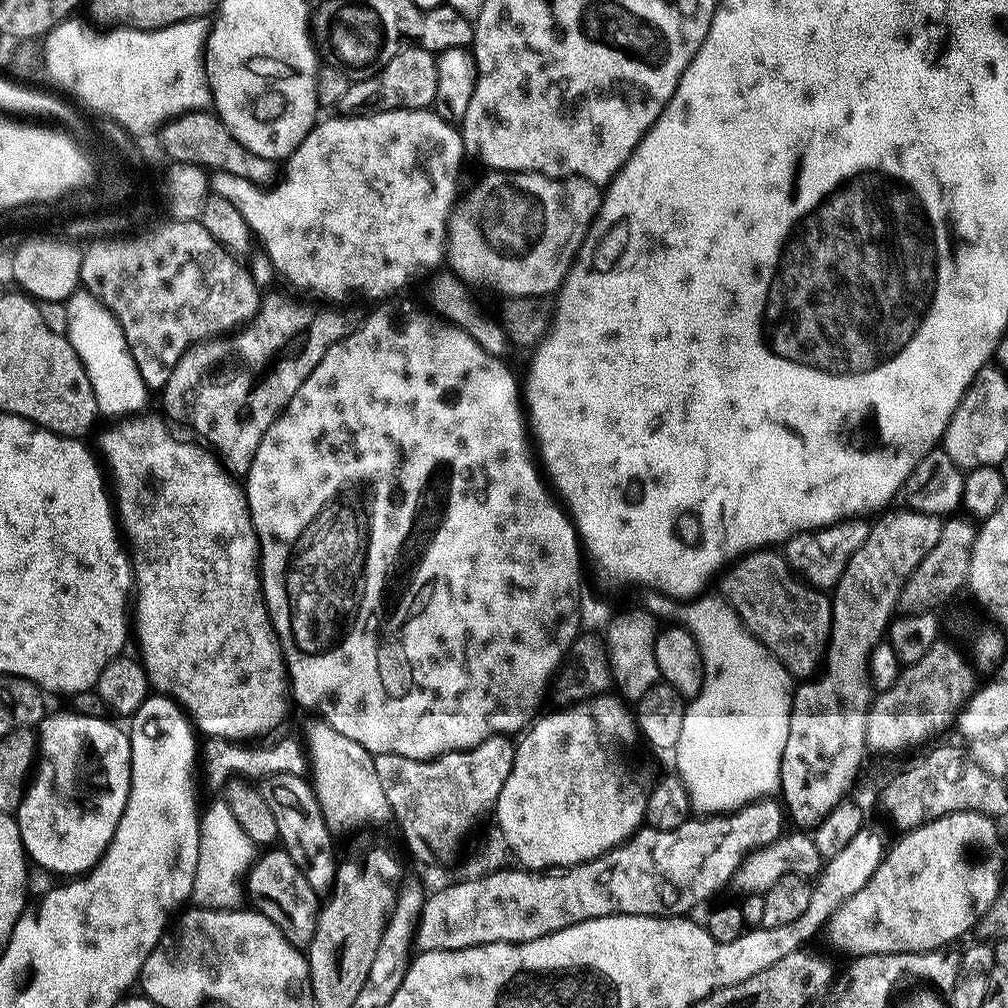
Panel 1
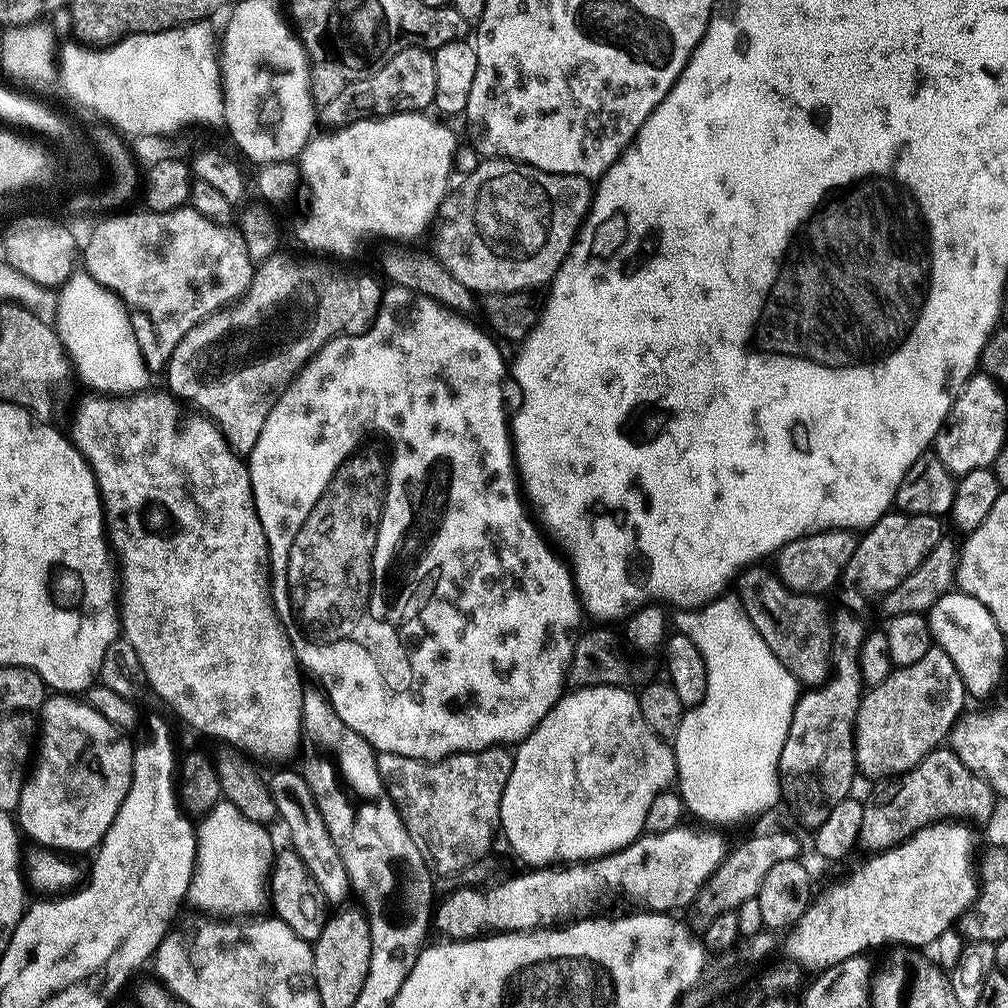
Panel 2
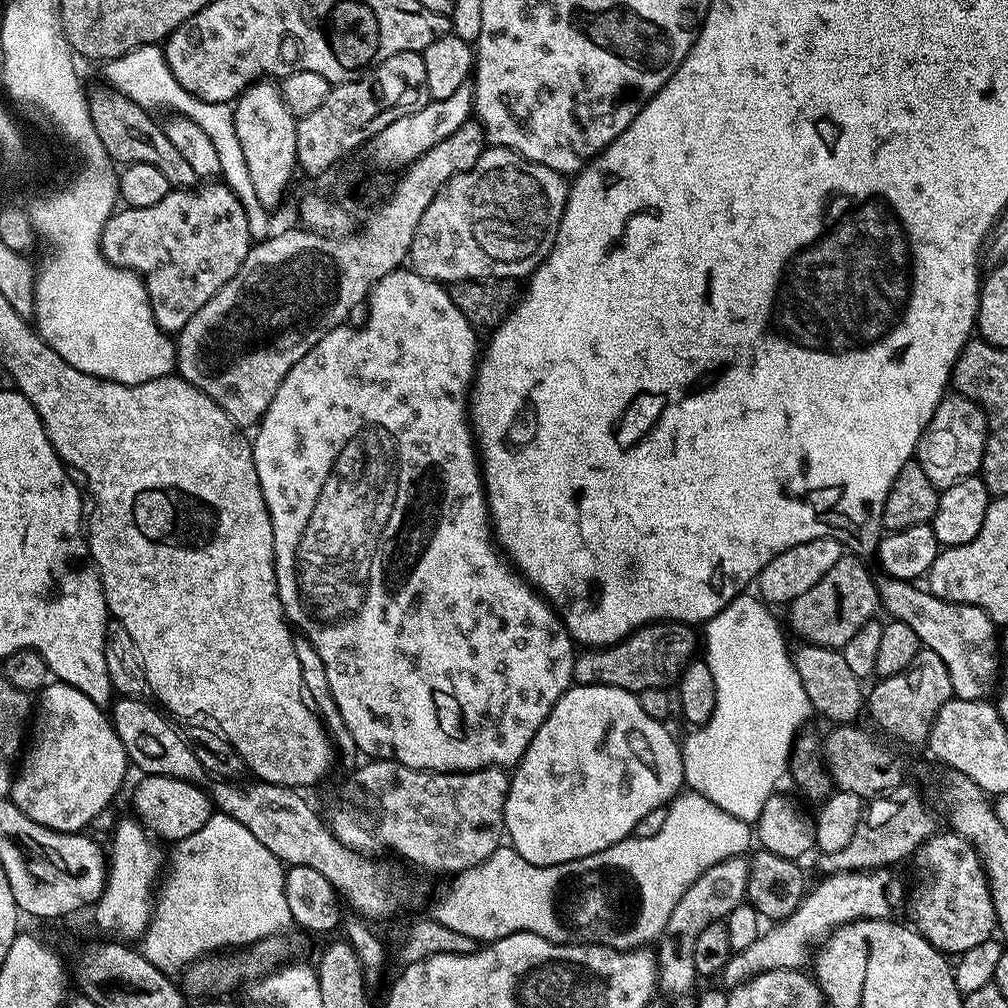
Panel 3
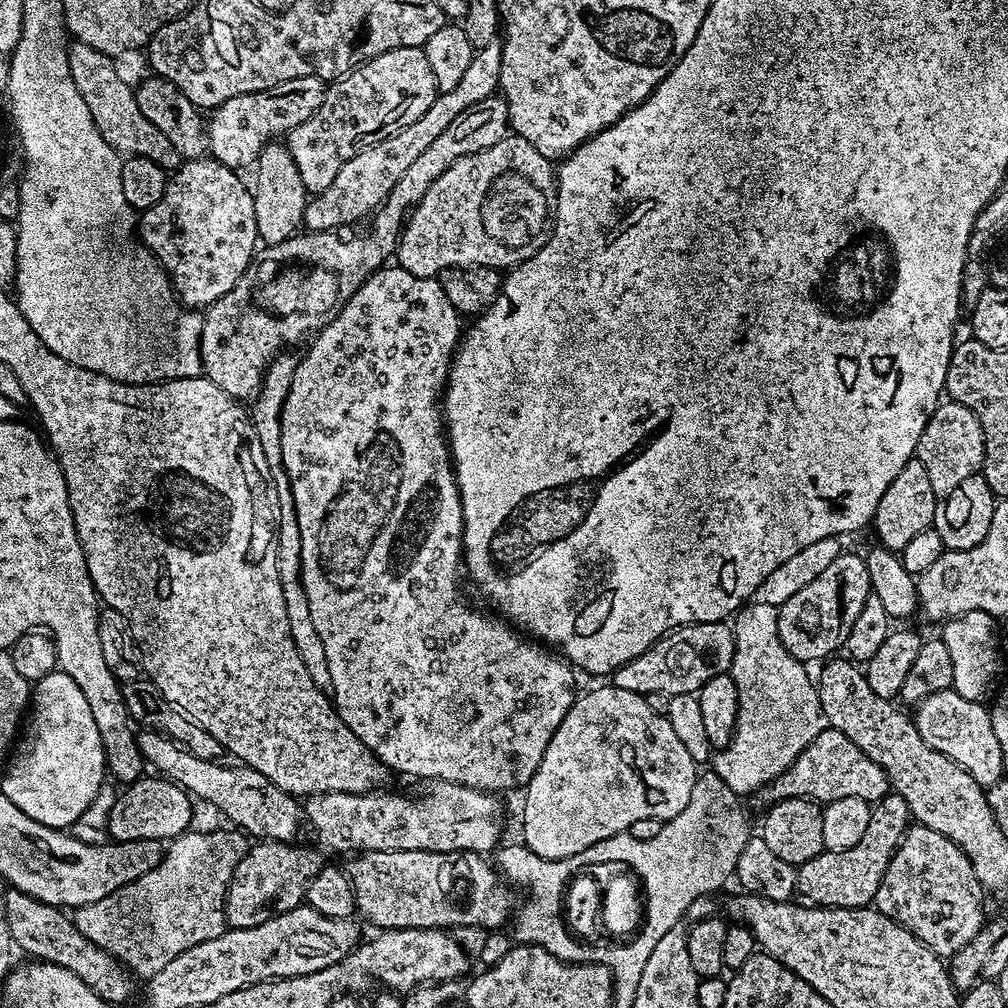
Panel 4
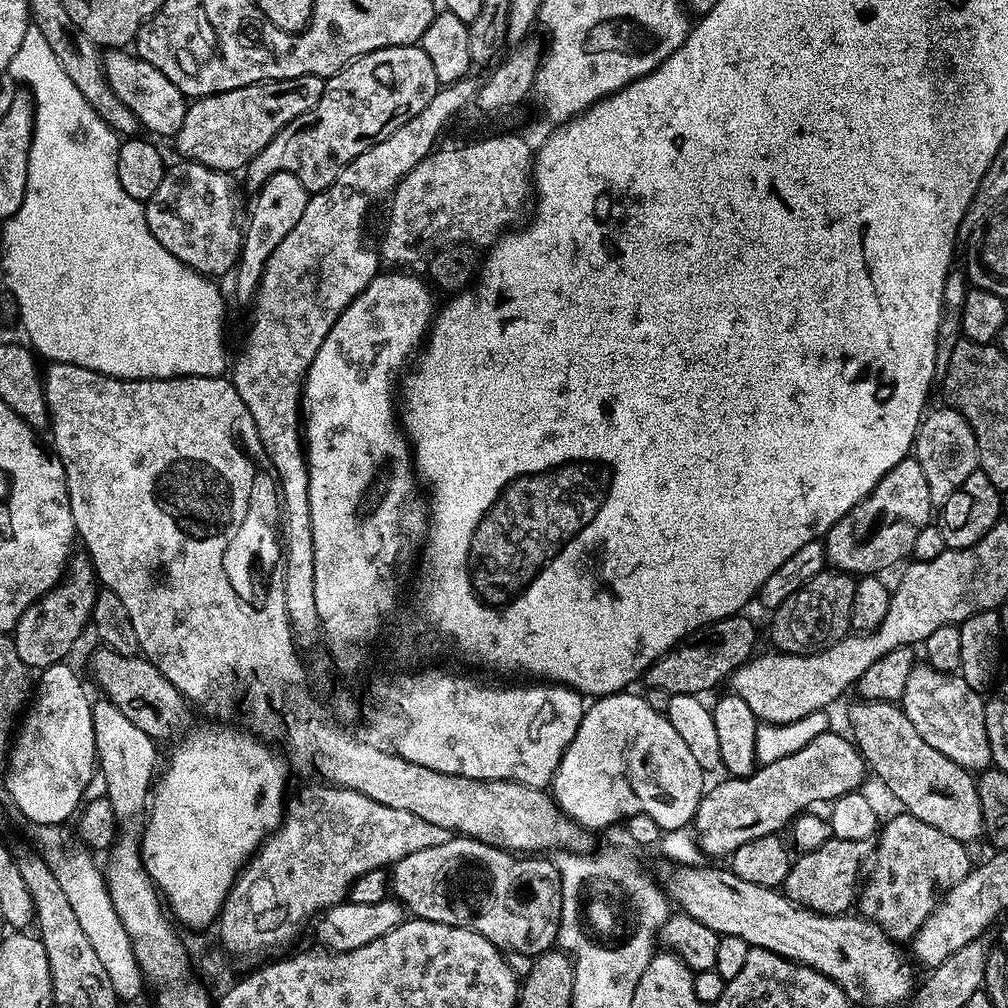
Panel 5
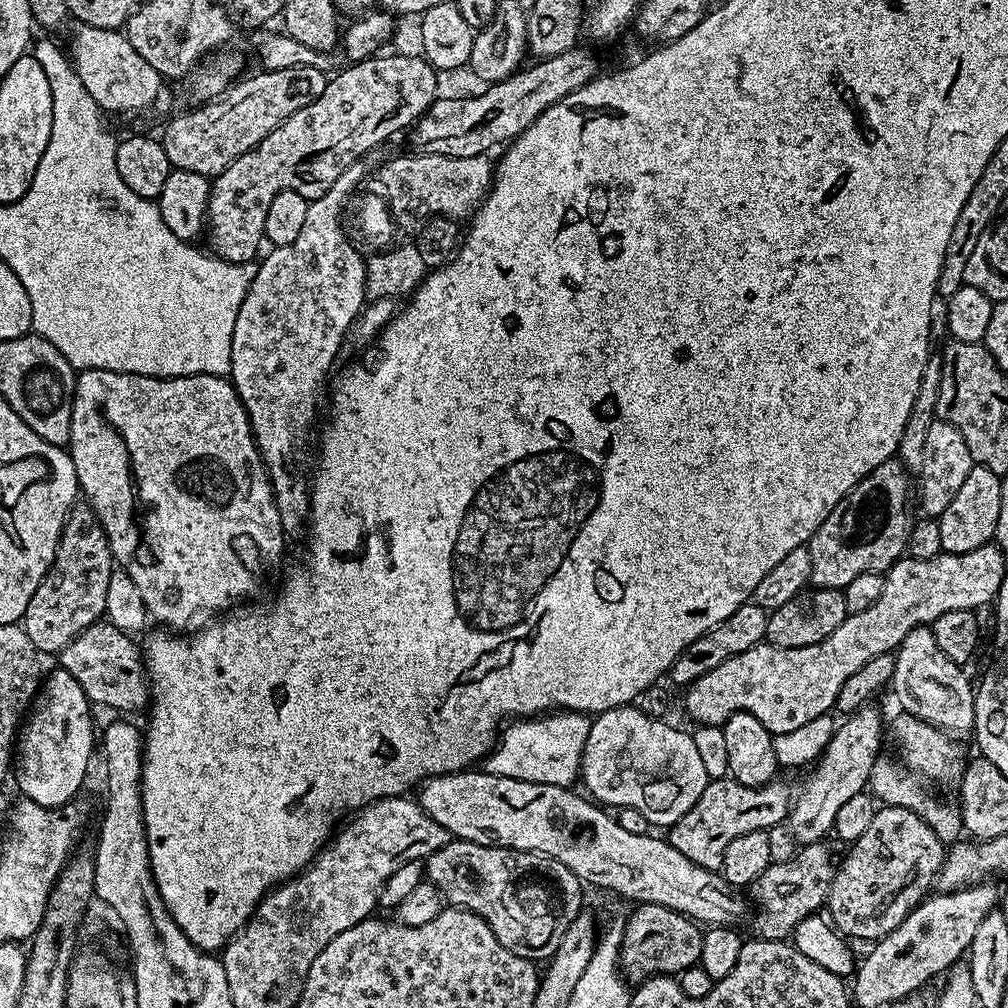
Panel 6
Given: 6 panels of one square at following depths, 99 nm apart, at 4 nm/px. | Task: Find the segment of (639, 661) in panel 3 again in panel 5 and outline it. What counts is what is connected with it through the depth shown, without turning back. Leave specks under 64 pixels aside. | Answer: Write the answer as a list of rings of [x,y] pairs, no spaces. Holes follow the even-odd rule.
[[[748,614],[715,620],[677,644],[671,651],[665,652],[647,669],[646,677],[648,676],[649,682],[654,687],[661,688],[664,694],[705,694],[715,684],[720,684],[723,680],[725,683],[757,651],[756,628],[752,625],[751,618],[744,615]]]

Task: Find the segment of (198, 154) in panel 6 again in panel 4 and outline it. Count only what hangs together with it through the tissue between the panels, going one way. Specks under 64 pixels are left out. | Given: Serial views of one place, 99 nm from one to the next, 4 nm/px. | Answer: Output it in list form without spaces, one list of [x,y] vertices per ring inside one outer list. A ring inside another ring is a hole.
[[[307,76],[306,78],[290,78],[278,86],[268,88],[264,92],[251,92],[230,98],[222,102],[217,108],[211,109],[210,115],[206,120],[206,135],[208,138],[207,151],[211,159],[222,162],[227,168],[244,170],[244,167],[255,165],[260,157],[260,152],[270,141],[273,141],[279,134],[286,134],[294,126],[302,126],[318,106],[322,106],[324,101],[325,81],[317,76]]]

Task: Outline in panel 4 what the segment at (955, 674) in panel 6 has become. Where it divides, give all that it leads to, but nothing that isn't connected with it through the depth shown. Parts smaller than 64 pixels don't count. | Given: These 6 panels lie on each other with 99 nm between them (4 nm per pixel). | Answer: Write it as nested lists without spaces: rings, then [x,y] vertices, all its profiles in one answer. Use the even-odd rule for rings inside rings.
[[[955,690],[934,692],[915,705],[914,719],[918,734],[922,734],[926,746],[958,762],[958,766],[962,766],[966,774],[970,774],[970,778],[974,778],[974,782],[978,782],[984,789],[987,790],[1005,775],[1006,762],[1002,758],[998,738],[994,735],[992,714],[981,701],[962,698],[962,694]]]

